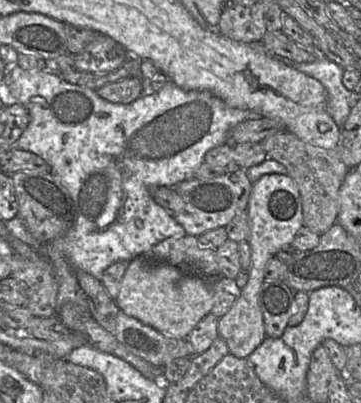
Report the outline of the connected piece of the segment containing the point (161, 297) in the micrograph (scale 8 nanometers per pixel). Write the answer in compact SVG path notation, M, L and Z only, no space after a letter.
M138 256L130 261L125 270L115 302L127 316L139 320L161 334L176 339L186 339L197 323L210 313L216 293L223 291L222 288L215 285L214 281L206 281L203 278L184 274L167 263L156 263L144 256Z

